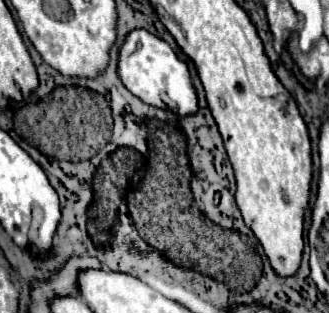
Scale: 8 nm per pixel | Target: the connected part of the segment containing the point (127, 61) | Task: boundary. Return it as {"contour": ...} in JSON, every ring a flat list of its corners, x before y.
{"contour":[[135,29,127,35,119,55,119,75,123,85,147,105,173,111,181,117,195,115,199,111,197,93,191,83,187,63,181,61,163,39,151,35,145,29]]}

